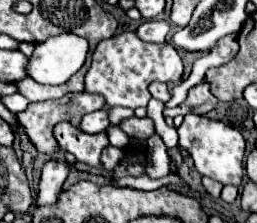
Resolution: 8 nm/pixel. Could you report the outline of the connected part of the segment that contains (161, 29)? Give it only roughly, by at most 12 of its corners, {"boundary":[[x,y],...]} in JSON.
{"boundary":[[144,21],[136,35],[142,41],[164,43],[170,25]]}

